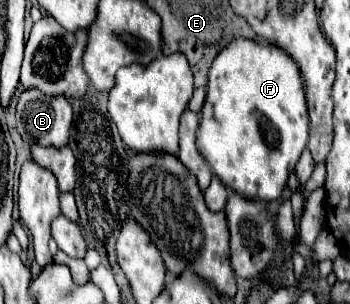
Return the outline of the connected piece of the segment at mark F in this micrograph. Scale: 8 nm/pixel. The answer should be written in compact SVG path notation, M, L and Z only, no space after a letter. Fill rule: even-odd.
M236 38L212 62L196 144L224 186L248 200L276 200L308 144L308 110L296 62L272 44Z

